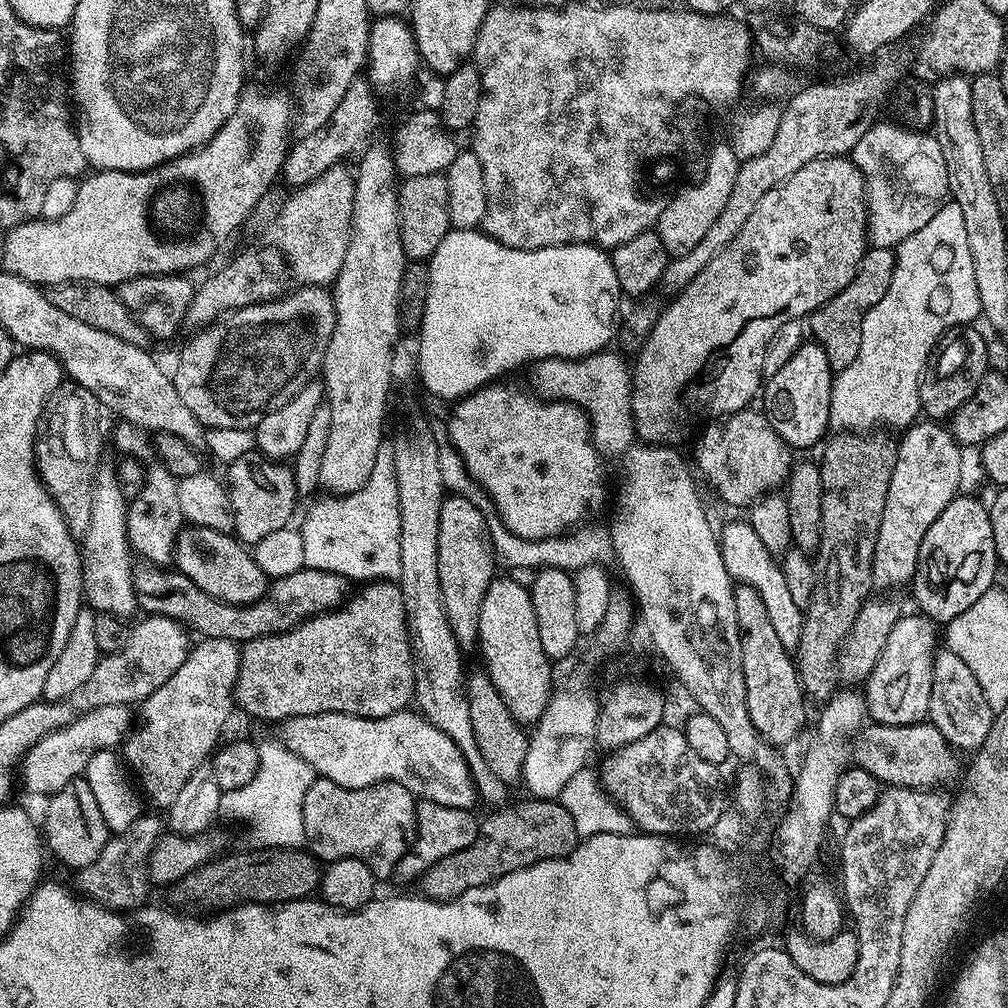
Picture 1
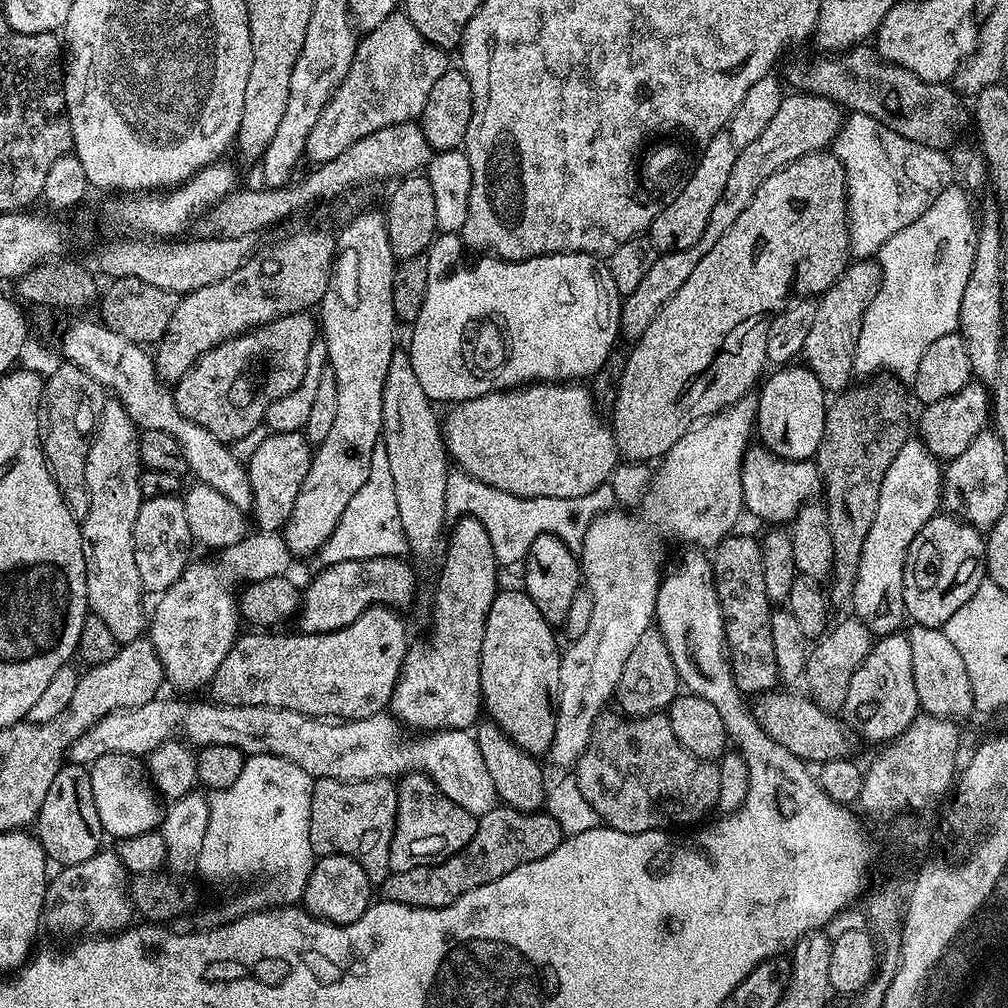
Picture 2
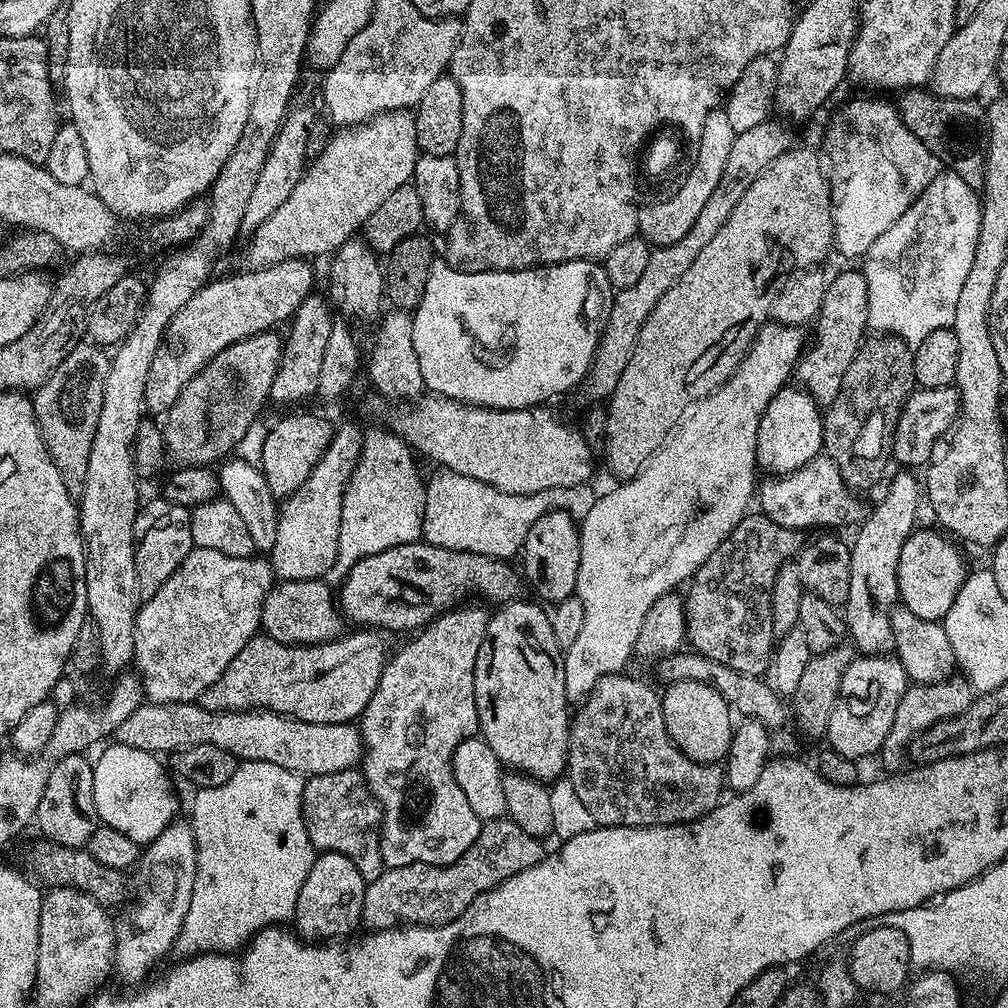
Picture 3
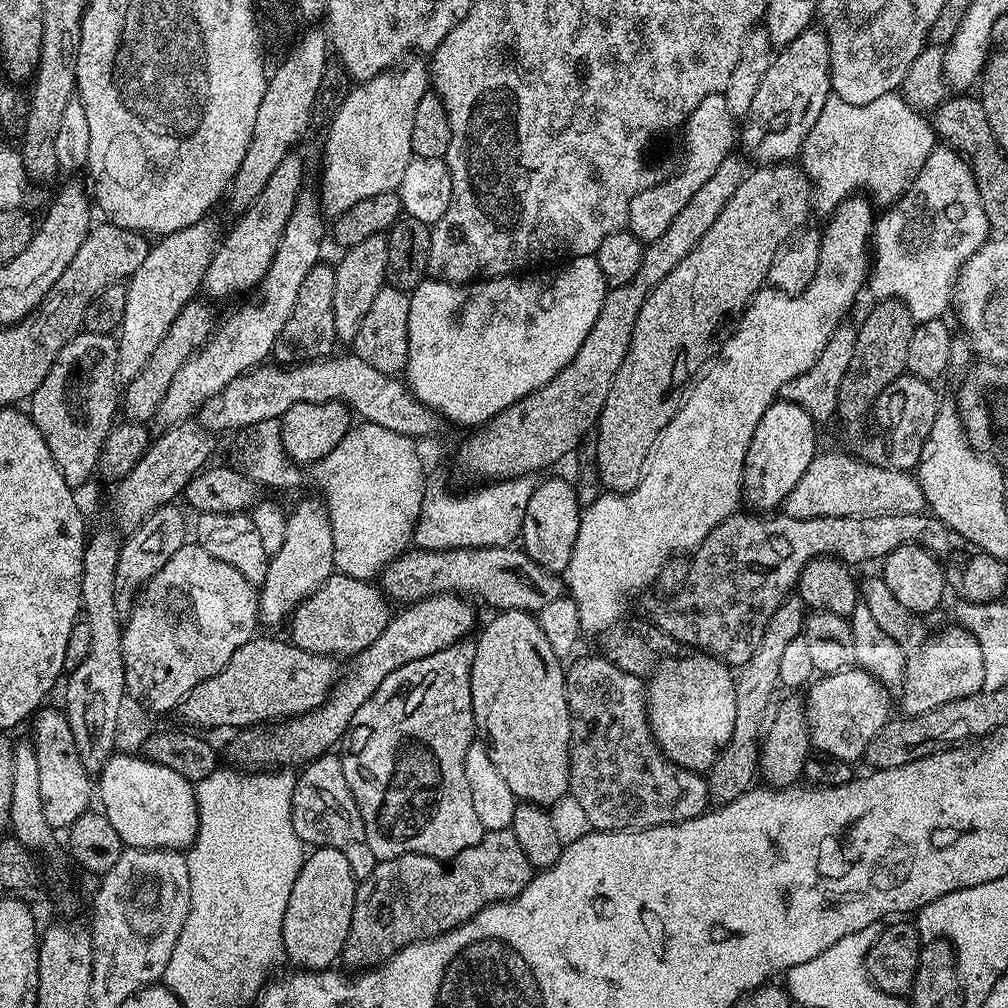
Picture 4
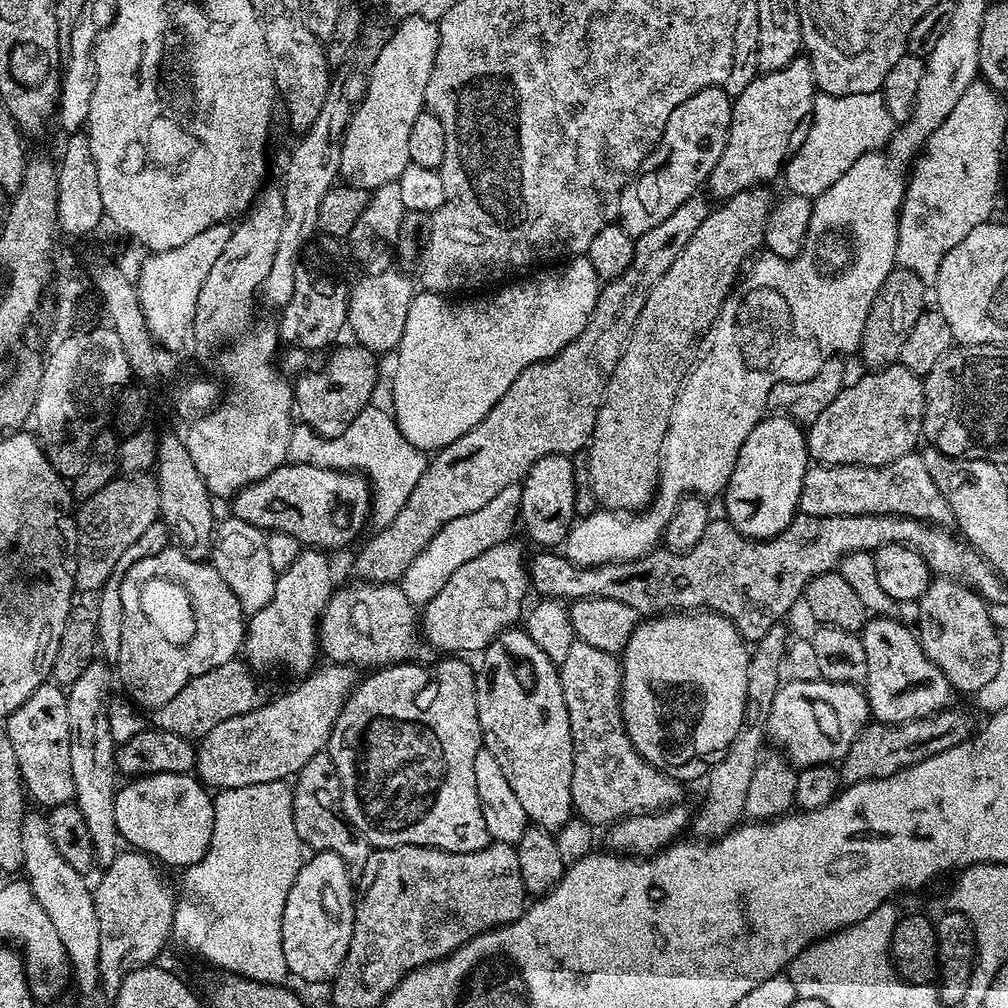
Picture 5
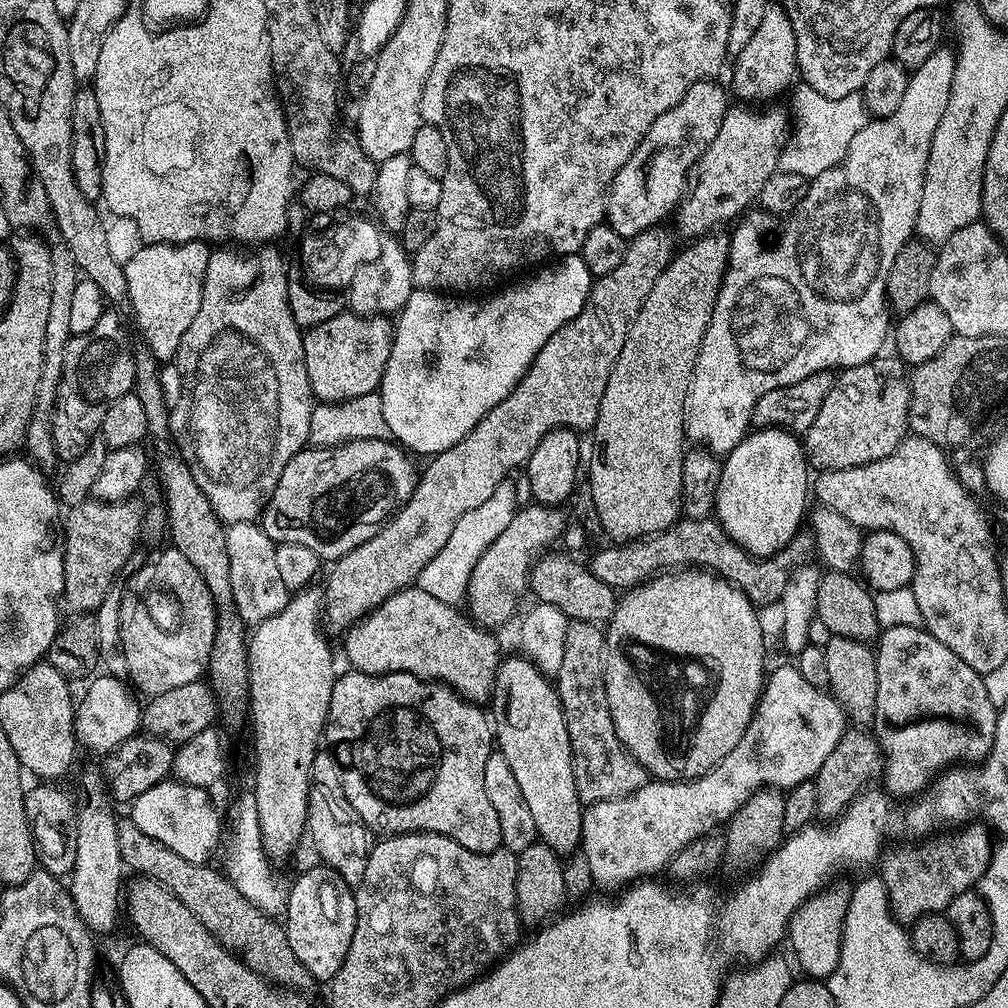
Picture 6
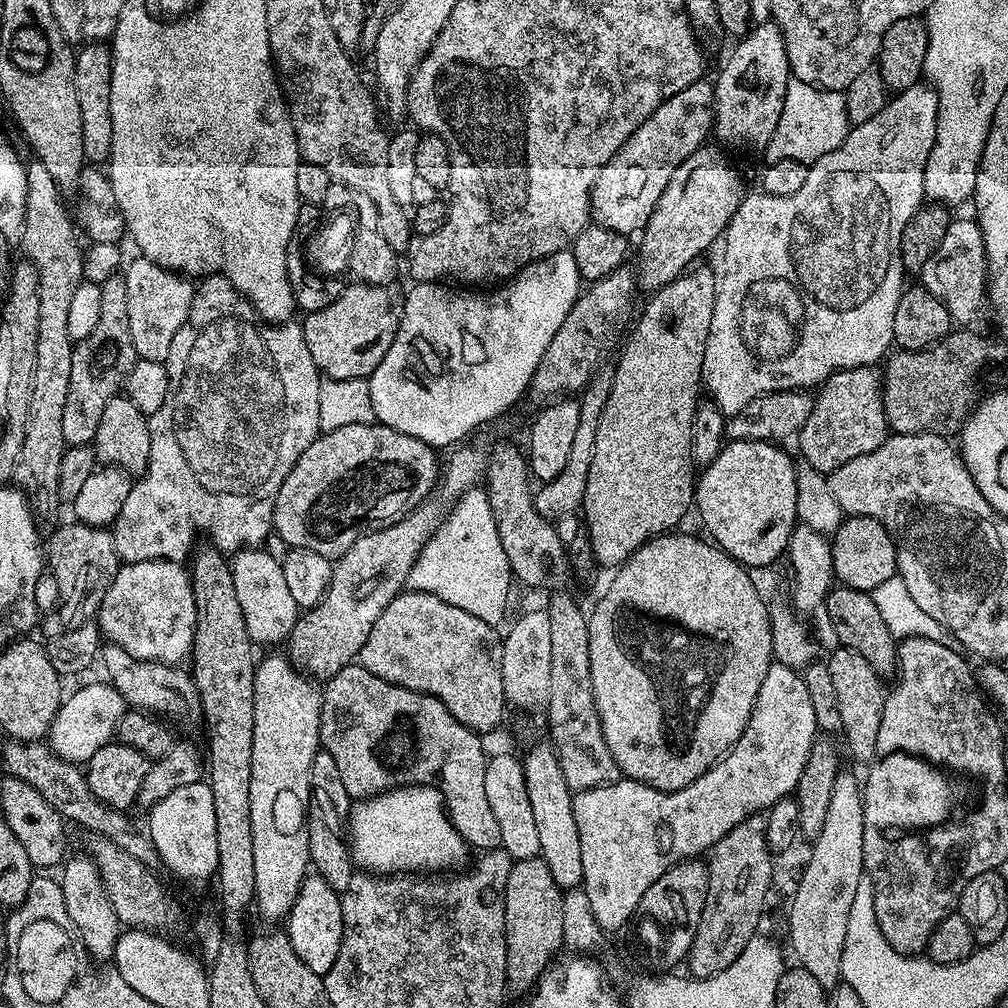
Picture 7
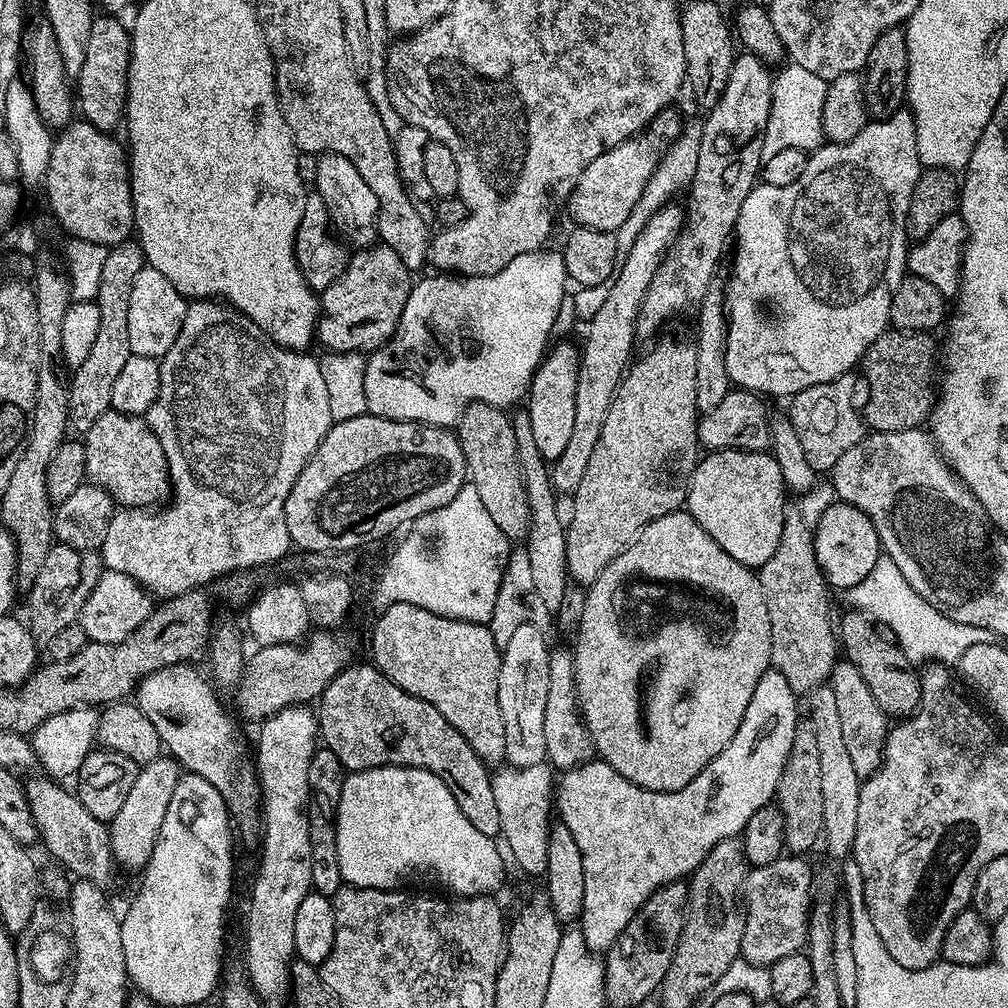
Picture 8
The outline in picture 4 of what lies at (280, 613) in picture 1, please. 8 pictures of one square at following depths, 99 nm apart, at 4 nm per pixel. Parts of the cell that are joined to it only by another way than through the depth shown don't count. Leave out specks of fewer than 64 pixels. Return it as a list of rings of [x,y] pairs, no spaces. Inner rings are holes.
[[[520,546],[440,551],[413,547],[401,552],[384,567],[378,577],[378,587],[396,606],[416,604],[428,596],[440,596],[444,592],[450,592],[473,601],[481,600],[482,603],[496,608],[492,610],[533,614],[540,612],[542,606],[566,595],[565,581],[559,575],[538,566],[538,562],[530,559]],[[496,572],[509,572],[516,581],[509,588],[504,584],[496,584]]]

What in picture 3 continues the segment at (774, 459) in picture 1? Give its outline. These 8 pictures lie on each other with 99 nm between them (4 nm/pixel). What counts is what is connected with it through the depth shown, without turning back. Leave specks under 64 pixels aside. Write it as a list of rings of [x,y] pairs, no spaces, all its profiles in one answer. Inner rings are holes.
[[[823,454],[815,456],[806,466],[785,476],[764,478],[758,484],[759,511],[778,526],[805,530],[836,530],[839,524],[856,526],[865,519],[866,508],[856,501],[857,493],[849,488],[835,462]]]

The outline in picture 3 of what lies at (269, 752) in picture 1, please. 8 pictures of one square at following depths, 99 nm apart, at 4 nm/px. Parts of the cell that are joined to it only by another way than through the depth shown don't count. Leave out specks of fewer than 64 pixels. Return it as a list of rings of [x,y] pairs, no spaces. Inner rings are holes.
[[[245,760],[237,763],[234,774],[223,786],[201,788],[195,793],[196,797],[192,800],[190,823],[196,839],[196,877],[194,878],[194,894],[190,894],[190,910],[186,910],[182,930],[174,945],[174,952],[175,955],[178,954],[177,957],[201,956],[203,952],[235,953],[237,950],[243,949],[257,932],[261,932],[264,928],[287,925],[295,917],[296,907],[298,906],[298,890],[302,890],[302,885],[306,883],[306,874],[310,874],[310,866],[314,866],[318,855],[306,834],[306,826],[302,818],[304,782],[305,777],[301,776],[300,773],[291,772],[282,766],[274,766],[274,762]]]

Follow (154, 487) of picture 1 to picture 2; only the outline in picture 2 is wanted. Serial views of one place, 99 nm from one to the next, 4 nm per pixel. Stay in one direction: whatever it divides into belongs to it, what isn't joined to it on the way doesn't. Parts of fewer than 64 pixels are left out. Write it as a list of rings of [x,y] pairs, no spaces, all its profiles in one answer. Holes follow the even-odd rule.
[[[179,495],[145,499],[134,521],[134,562],[138,565],[138,578],[142,578],[145,593],[165,592],[184,573],[190,563],[188,551],[194,548],[190,526],[186,526],[186,510]]]

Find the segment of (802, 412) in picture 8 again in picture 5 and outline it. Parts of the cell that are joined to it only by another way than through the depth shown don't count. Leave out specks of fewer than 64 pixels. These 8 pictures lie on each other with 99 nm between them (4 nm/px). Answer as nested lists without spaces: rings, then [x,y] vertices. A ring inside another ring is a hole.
[[[898,362],[894,364],[888,364],[884,368],[878,368],[875,370],[865,371],[865,373],[866,373],[865,376],[862,377],[861,380],[856,380],[853,382],[853,384],[851,381],[851,383],[845,386],[842,389],[842,391],[838,394],[838,398],[834,398],[834,402],[830,402],[830,406],[826,406],[826,410],[822,410],[822,414],[818,414],[818,418],[814,418],[814,422],[810,425],[807,425],[806,439],[808,442],[808,454],[809,454],[809,457],[811,457],[813,461],[815,461],[815,463],[817,464],[858,464],[862,468],[881,468],[883,464],[889,464],[890,462],[894,462],[898,458],[902,458],[906,454],[910,454],[911,452],[917,451],[918,446],[916,446],[916,443],[918,442],[921,443],[922,433],[924,430],[924,386],[923,386],[921,377],[915,376],[910,370],[906,370],[906,366],[902,366]]]

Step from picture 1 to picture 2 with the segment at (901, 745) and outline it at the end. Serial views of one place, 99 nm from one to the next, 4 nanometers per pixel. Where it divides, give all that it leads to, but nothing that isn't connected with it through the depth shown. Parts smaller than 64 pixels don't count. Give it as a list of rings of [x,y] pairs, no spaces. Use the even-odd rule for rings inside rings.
[[[761,692],[755,697],[756,705],[751,705],[752,716],[766,730],[778,746],[786,746],[790,754],[798,759],[819,766],[834,758],[849,758],[853,755],[857,737],[839,715],[822,711],[807,695],[796,692]],[[813,760],[813,761],[812,761]]]

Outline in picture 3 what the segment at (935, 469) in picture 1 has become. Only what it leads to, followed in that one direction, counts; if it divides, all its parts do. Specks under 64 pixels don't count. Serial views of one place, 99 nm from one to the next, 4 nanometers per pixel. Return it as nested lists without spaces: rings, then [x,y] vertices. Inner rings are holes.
[[[911,471],[900,473],[888,484],[888,493],[881,498],[876,509],[855,529],[856,541],[851,541],[850,594],[842,606],[846,636],[857,653],[879,656],[894,649],[894,630],[890,630],[890,614],[897,603],[898,554],[906,538],[912,535],[916,524],[916,511],[922,508],[922,484]]]

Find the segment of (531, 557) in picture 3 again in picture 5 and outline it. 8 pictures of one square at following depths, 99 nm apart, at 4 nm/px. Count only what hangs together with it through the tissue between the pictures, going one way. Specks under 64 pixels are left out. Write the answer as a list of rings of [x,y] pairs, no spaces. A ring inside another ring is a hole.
[[[546,454],[534,462],[520,484],[519,523],[524,524],[533,542],[544,550],[552,550],[563,545],[569,530],[572,529],[576,511],[574,510],[574,466],[572,456]]]

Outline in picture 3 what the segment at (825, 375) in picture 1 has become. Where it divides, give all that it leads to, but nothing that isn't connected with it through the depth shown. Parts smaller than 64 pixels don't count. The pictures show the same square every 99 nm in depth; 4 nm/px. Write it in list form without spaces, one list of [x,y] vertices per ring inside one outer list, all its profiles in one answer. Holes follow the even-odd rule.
[[[785,386],[774,394],[758,426],[756,462],[759,471],[773,477],[785,476],[821,455],[824,446],[824,418],[819,404],[799,386]]]

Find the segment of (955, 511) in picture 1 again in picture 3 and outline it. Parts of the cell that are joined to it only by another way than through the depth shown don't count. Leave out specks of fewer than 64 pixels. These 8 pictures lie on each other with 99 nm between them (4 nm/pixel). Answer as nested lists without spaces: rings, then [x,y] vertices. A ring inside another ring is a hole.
[[[922,528],[906,538],[902,554],[898,554],[898,600],[918,618],[943,621],[950,606],[954,606],[954,598],[958,598],[958,590],[964,585],[964,556],[943,531],[931,532]]]

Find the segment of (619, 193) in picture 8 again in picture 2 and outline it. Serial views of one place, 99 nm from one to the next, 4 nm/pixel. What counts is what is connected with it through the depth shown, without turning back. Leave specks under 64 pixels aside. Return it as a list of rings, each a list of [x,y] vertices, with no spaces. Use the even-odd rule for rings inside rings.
[[[727,130],[714,134],[714,138],[706,141],[702,158],[694,174],[690,174],[690,182],[682,186],[682,194],[678,194],[678,198],[674,198],[670,206],[666,206],[666,210],[654,218],[647,230],[646,235],[657,253],[681,252],[702,238],[702,230],[706,230],[706,222],[710,222],[710,213],[714,211],[718,198],[722,198],[722,190],[726,190],[730,170],[734,170],[737,151]]]

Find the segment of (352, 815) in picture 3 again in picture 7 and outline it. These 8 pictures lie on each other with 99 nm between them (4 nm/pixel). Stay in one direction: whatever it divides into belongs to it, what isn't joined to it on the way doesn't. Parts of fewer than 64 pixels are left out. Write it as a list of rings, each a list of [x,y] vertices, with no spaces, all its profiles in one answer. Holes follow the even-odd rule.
[[[319,751],[312,763],[312,797],[308,800],[308,858],[315,875],[326,878],[326,883],[336,892],[344,892],[350,886],[354,871],[348,817],[350,797],[342,786],[342,774],[338,774],[338,762],[326,751]]]

